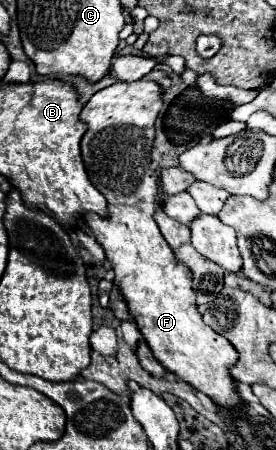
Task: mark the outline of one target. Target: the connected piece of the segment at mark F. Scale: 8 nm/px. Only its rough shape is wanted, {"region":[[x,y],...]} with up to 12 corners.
{"region":[[114,83],[80,113],[108,199],[86,223],[160,365],[224,409],[238,353],[196,311],[154,221],[162,89]]}

